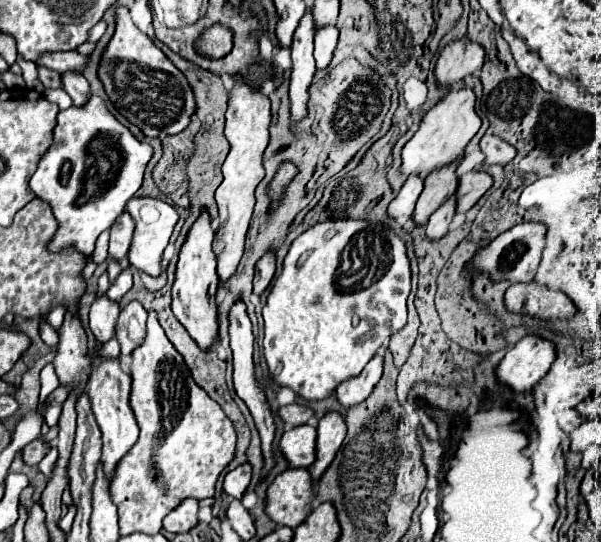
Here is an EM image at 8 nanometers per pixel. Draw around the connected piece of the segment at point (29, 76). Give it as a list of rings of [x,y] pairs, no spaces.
[[[18,57],[16,59],[16,63],[22,67],[22,77],[24,77],[24,81],[26,81],[26,87],[30,87],[30,89],[34,89],[34,91],[44,91],[44,87],[40,85],[40,81],[38,81],[38,71],[36,71],[36,65],[34,63],[30,63],[30,61],[22,61],[22,57]]]

